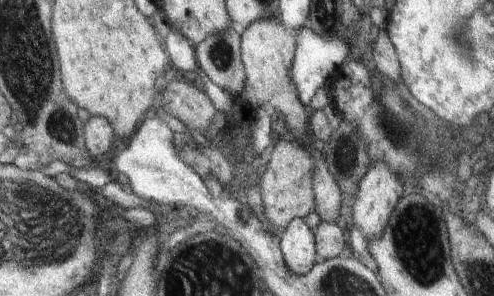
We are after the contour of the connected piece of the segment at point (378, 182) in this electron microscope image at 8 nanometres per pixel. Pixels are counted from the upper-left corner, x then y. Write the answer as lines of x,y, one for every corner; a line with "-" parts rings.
379,162
369,167
369,171
364,175
357,188
356,201
352,205
352,222
363,234
365,240
378,238
381,232
386,228
390,215
398,201
405,195
405,183
399,180
397,174
394,174
388,165

